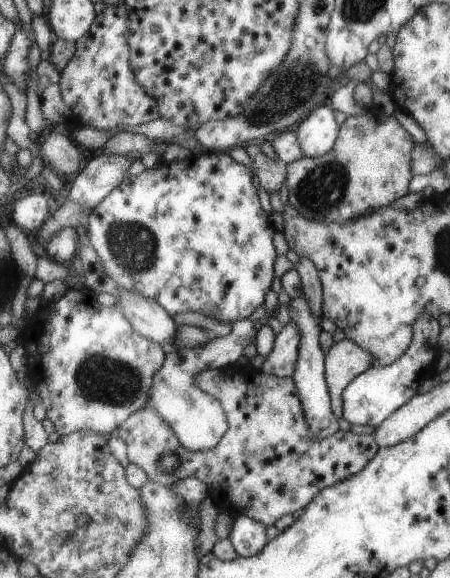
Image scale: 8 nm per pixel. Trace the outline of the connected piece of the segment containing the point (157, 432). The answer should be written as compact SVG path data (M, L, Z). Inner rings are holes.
M238 364L200 371L194 377L194 384L204 392L214 395L225 408L229 418L228 432L210 450L190 451L180 442L173 426L154 408L150 401L146 406L128 417L120 428L118 436L128 443L129 459L141 466L152 481L170 485L177 480L194 476L208 486L208 494L216 504L234 520L240 515L251 516L266 526L276 524L286 514L296 514L306 509L315 498L330 485L354 476L366 468L368 462L381 449L374 435L359 435L351 431L338 431L332 436L318 438L313 432L307 410L301 400L296 381L292 377L277 377L257 370L248 376L248 368L238 370ZM167 452L175 452L180 459L177 471L167 473L159 467L159 460Z

